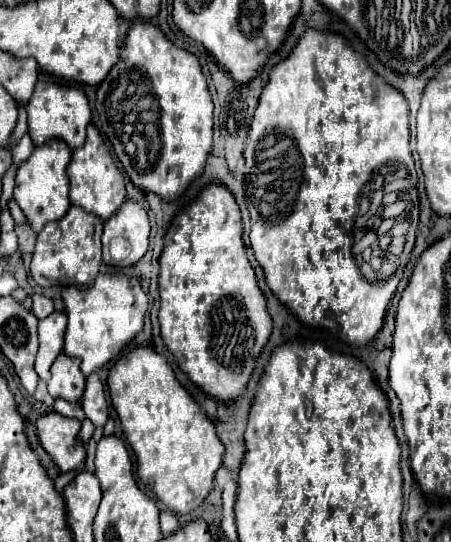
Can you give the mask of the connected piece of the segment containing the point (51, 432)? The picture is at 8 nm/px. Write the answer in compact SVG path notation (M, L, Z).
M48 412L36 420L40 444L52 456L60 472L80 470L84 466L86 450L78 442L78 430L80 422L76 418L66 418L58 412Z

